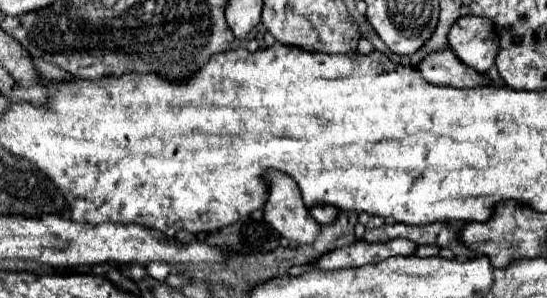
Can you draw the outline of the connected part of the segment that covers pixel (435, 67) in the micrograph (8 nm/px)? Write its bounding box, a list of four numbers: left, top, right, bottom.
[417,48,489,88]

